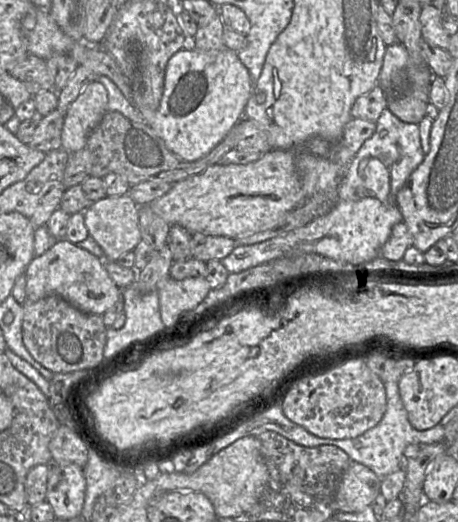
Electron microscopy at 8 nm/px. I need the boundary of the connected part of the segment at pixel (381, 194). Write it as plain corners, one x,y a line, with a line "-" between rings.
388,109
384,110
376,121
374,134
364,142
346,167
336,204
327,214
275,238
236,246
221,263
230,274
236,274
276,259
308,253
355,266
375,259
389,239
393,226
402,222
396,196
425,155
419,125
403,122

